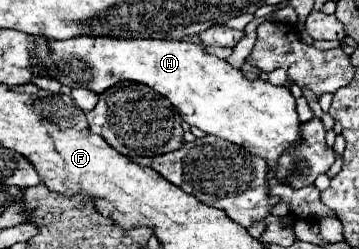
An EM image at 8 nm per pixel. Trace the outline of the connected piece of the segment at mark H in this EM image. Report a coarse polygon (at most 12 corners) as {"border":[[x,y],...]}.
{"border":[[49,41],[47,75],[165,95],[183,121],[267,161],[289,215],[337,217],[275,177],[301,141],[289,87],[191,41]]}

